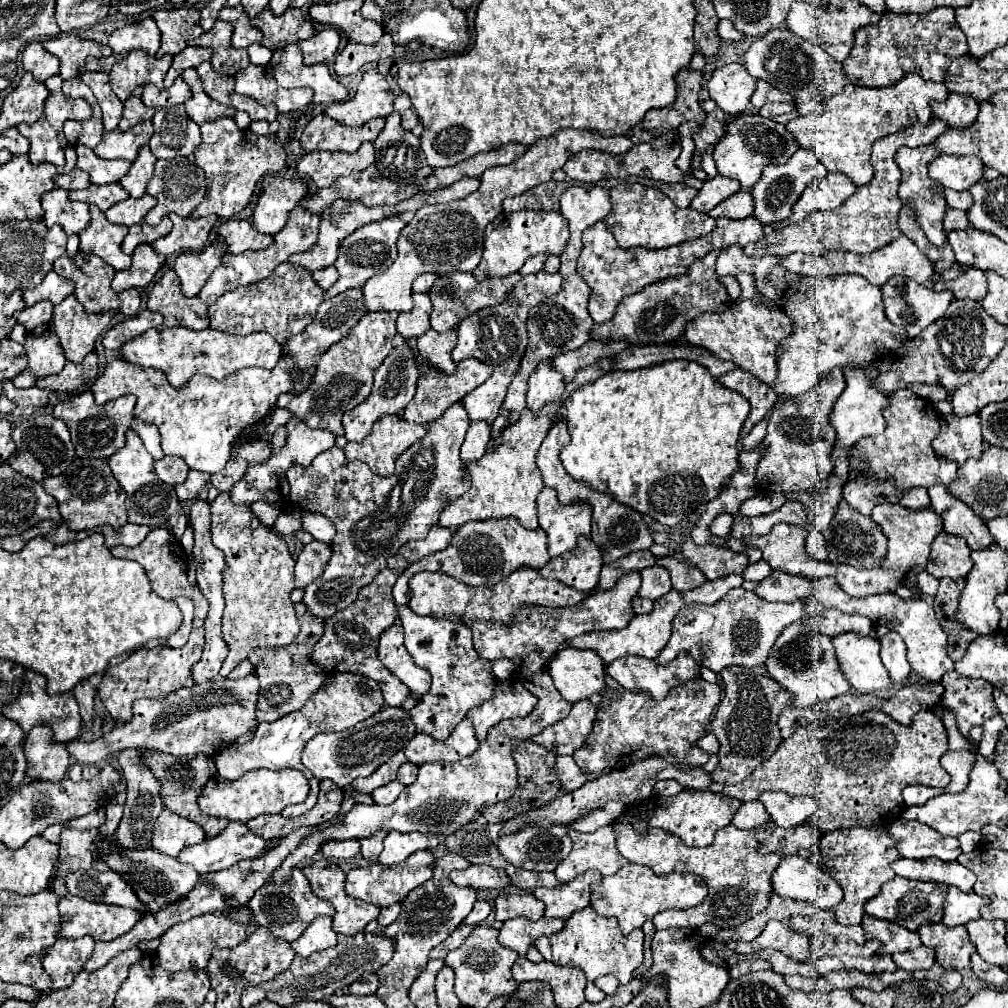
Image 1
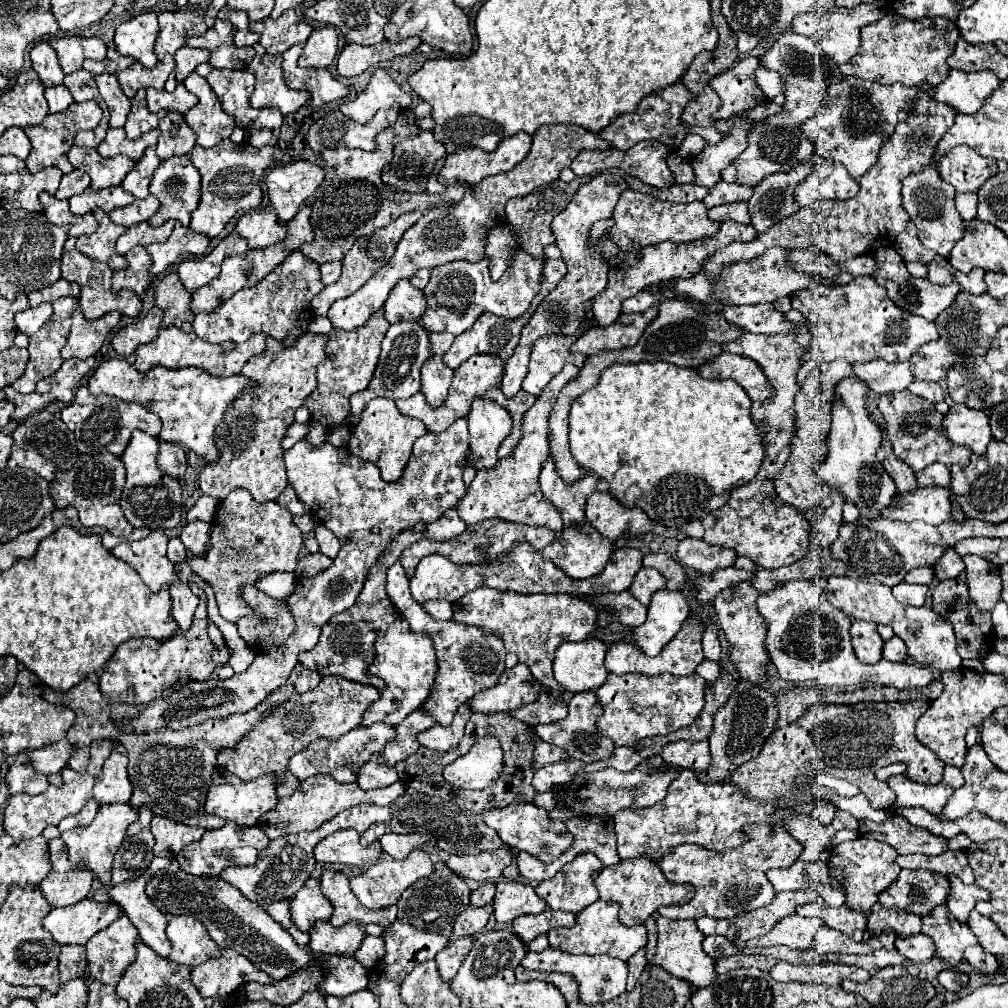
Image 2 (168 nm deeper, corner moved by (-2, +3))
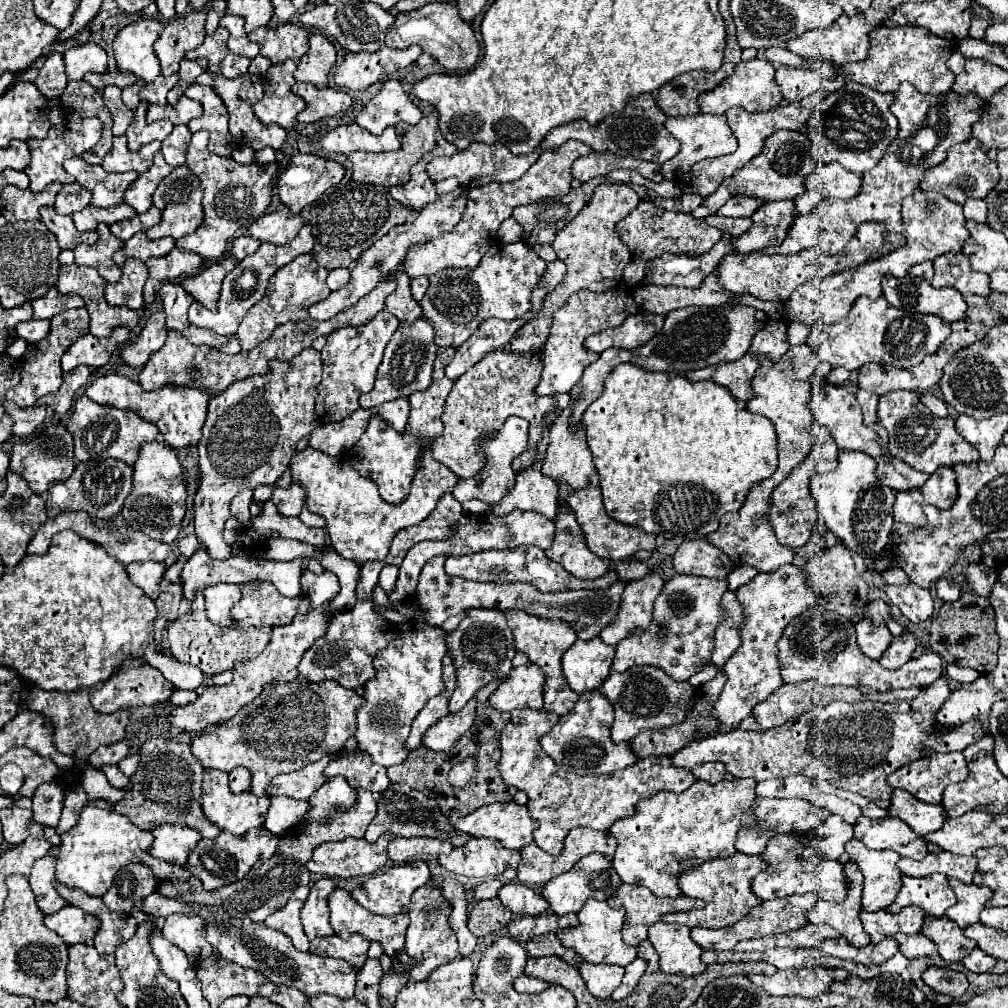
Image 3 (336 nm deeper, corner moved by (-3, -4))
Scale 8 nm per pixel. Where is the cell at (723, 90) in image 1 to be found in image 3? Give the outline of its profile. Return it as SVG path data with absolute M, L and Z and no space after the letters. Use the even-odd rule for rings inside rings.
M752 59L752 61L742 61L736 65L734 73L722 81L716 89L706 91L700 95L700 111L702 113L710 113L710 115L724 115L728 109L732 107L740 107L748 113L762 113L762 111L770 111L774 107L778 107L778 103L782 101L778 85L774 83L774 67L766 61L766 59Z

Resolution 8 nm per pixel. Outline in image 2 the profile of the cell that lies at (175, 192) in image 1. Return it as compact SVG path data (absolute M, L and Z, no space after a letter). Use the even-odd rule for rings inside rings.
M175 156L169 158L165 162L161 162L161 166L155 170L155 176L151 180L151 194L161 202L161 208L157 210L157 214L149 220L151 226L161 226L167 220L177 220L181 222L181 226L187 226L191 220L191 212L197 208L199 204L199 190L201 190L201 176L197 172L197 168L193 168L189 156Z

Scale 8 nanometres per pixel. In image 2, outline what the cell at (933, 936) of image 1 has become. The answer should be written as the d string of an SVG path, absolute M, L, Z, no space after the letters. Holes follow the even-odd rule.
M945 906L933 908L929 916L923 916L921 932L935 942L937 956L953 968L963 962L965 948L977 944L977 938L973 936L969 926L953 920L953 914Z

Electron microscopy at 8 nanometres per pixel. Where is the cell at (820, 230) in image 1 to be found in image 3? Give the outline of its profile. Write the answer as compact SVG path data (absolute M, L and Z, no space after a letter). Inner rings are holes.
M900 87L896 91L894 103L890 105L890 111L898 119L898 135L888 145L880 163L862 175L860 195L848 201L826 199L818 203L812 213L796 217L794 225L790 227L786 239L780 245L764 247L762 253L792 255L802 249L822 245L826 253L834 255L834 253L840 253L844 245L854 237L858 225L868 223L868 221L888 225L888 229L902 233L904 231L902 217L900 217L902 199L906 195L912 195L912 191L920 185L926 169L946 159L946 151L954 143L962 143L970 137L972 125L982 117L984 103L978 103L978 99L966 99L962 95L948 93L948 111L942 111L938 97L916 93L912 87Z

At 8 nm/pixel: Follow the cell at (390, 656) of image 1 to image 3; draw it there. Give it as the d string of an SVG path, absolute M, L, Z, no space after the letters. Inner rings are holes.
M418 621L398 625L398 631L384 651L374 657L376 675L364 685L364 707L358 709L356 739L362 751L368 751L374 763L384 767L398 765L406 759L404 749L410 725L426 701L444 691L442 659L446 655L444 631Z

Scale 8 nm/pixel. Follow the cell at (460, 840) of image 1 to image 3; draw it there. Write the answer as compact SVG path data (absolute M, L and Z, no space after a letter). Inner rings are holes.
M394 783L382 793L382 799L378 801L378 815L372 819L370 827L366 829L364 839L368 843L374 843L384 833L392 833L394 837L432 837L432 839L450 841L454 847L462 847L472 839L468 833L458 831L448 821L448 817L442 815L440 807L430 797L422 795L420 791L410 791L410 787L406 785L394 785Z

